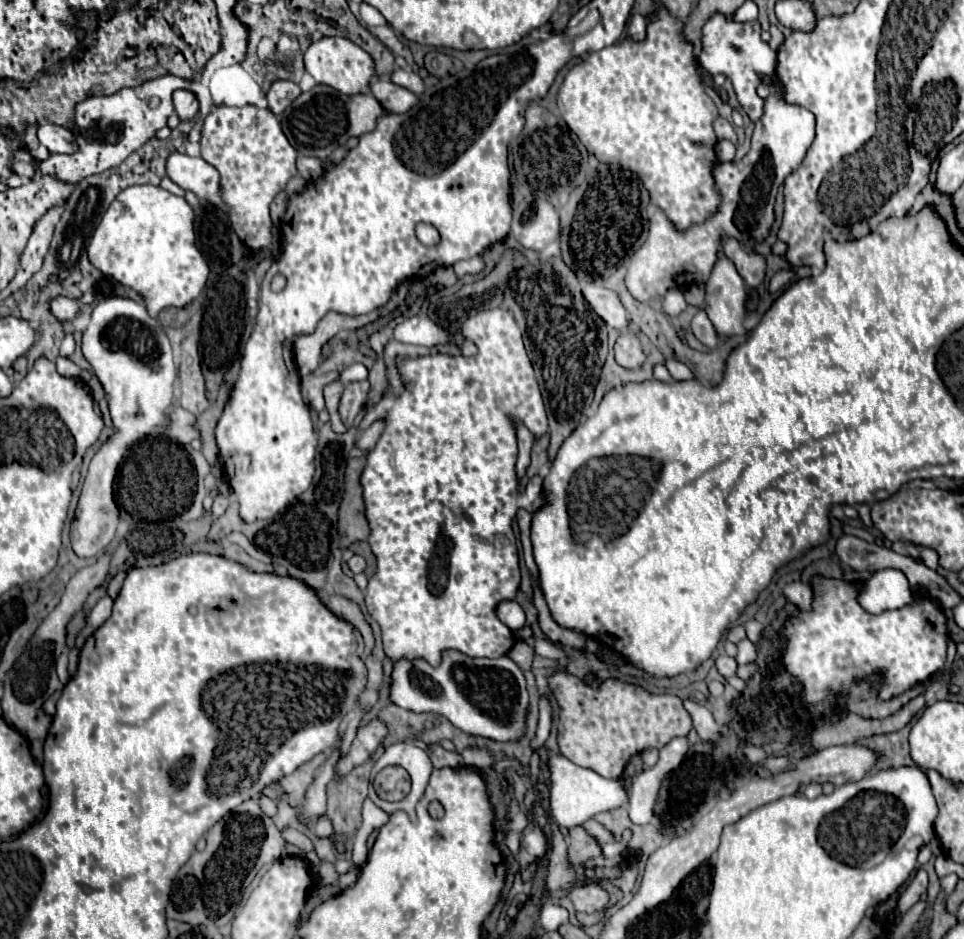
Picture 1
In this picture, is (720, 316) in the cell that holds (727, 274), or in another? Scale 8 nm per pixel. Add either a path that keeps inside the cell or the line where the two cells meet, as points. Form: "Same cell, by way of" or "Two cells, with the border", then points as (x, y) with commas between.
Same cell, by way of (722, 308)

